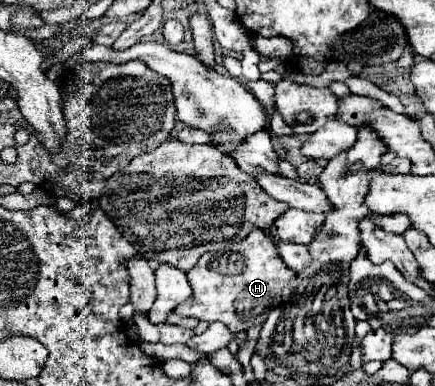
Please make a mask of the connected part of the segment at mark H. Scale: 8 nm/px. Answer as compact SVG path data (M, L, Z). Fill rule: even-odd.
M256 228L240 244L230 246L226 252L208 252L208 254L202 254L198 258L198 264L192 270L188 270L186 276L190 280L190 286L192 286L194 294L184 304L176 306L174 312L178 316L192 316L192 318L198 318L202 322L216 322L216 320L224 322L236 334L240 330L248 330L250 326L262 324L266 320L268 308L280 304L282 288L290 280L296 278L296 272L292 272L290 268L286 268L286 264L280 260L278 252L274 248L274 238L266 236L264 230Z

